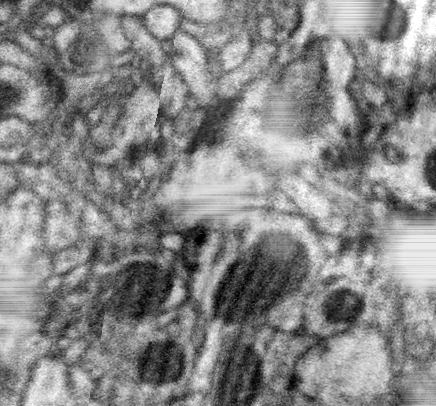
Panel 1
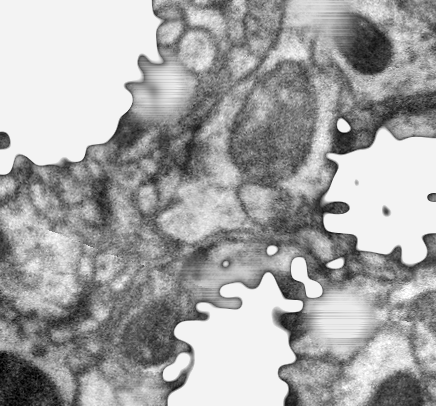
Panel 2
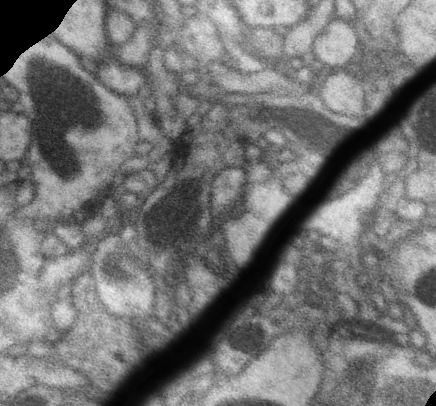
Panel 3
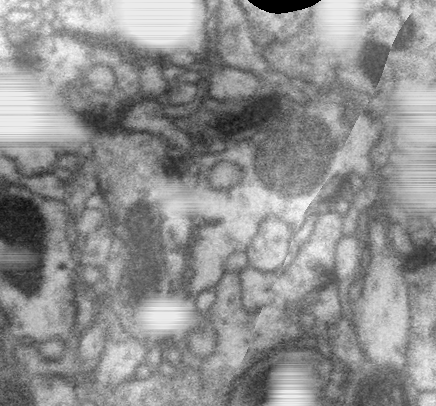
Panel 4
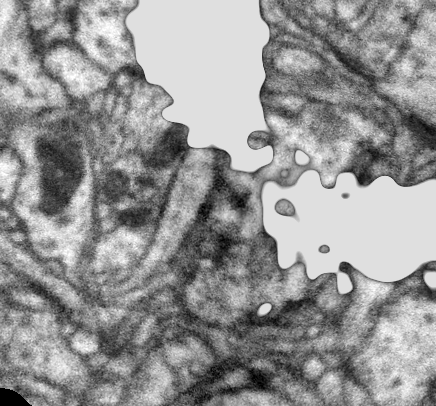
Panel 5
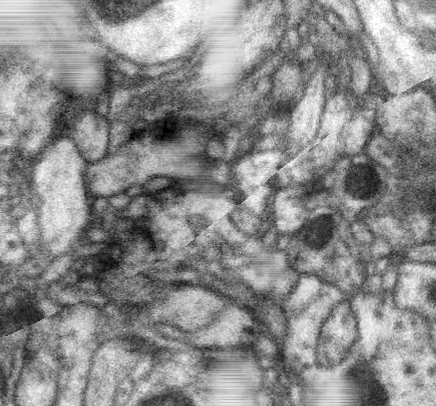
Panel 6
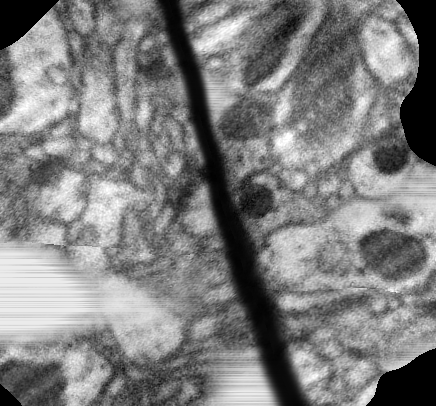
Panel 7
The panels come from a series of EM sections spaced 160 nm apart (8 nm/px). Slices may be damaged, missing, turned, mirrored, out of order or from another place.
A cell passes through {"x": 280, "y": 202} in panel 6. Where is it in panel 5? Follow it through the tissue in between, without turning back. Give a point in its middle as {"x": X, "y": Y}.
{"x": 187, "y": 195}

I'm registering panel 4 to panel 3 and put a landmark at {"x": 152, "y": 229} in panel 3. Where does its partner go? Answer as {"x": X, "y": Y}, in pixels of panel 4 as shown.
{"x": 133, "y": 289}

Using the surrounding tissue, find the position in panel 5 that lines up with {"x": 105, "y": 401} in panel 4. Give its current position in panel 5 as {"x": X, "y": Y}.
{"x": 93, "y": 324}

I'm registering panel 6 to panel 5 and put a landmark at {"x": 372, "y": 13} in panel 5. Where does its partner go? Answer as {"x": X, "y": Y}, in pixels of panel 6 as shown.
{"x": 128, "y": 396}

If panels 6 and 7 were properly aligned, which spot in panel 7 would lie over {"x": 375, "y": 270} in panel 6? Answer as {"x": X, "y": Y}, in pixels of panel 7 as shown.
{"x": 325, "y": 183}

